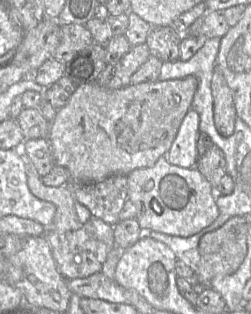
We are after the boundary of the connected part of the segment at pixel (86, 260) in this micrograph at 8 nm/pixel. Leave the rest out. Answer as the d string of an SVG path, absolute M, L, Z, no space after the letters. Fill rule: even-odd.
M93 217L74 231L57 232L46 231L43 235L51 247L51 252L58 272L65 279L86 278L102 270L109 252L115 248L114 226L103 220Z

